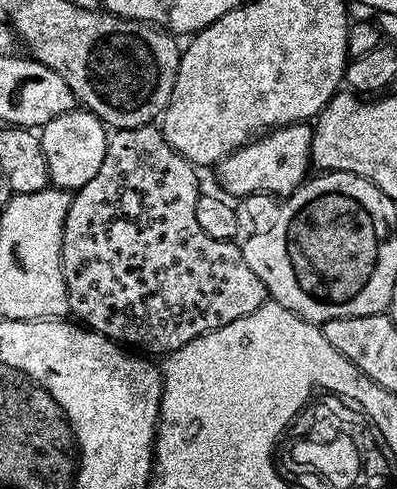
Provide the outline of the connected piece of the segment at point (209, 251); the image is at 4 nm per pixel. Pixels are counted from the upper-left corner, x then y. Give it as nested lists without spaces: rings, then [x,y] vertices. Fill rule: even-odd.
[[[154,124],[142,125],[136,129],[121,129],[110,134],[105,159],[101,159],[101,171],[97,171],[97,175],[93,175],[93,179],[89,179],[89,183],[85,183],[85,187],[81,187],[72,196],[75,198],[67,209],[67,218],[63,217],[61,221],[59,256],[67,288],[67,308],[76,322],[132,350],[142,351],[147,355],[166,355],[185,347],[185,343],[201,335],[233,323],[233,319],[245,319],[245,315],[253,315],[253,311],[257,311],[257,307],[261,307],[263,302],[268,300],[265,283],[261,283],[261,279],[253,275],[249,263],[245,263],[242,248],[235,241],[213,239],[213,235],[205,235],[205,231],[201,231],[197,224],[197,203],[201,188],[199,189],[199,177],[195,173],[198,173],[196,166],[186,161],[173,147],[169,147],[169,143],[163,138],[162,128]]]

